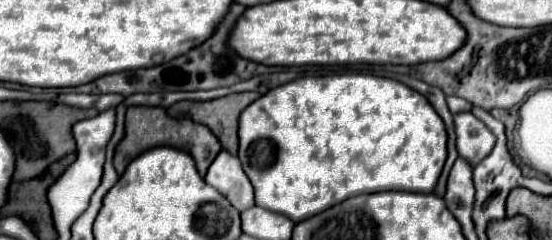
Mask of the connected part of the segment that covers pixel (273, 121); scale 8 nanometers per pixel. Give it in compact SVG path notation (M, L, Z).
M361 73L306 76L271 89L241 113L237 157L255 189L255 205L299 223L359 193L431 193L447 159L447 133L431 103L395 79Z

